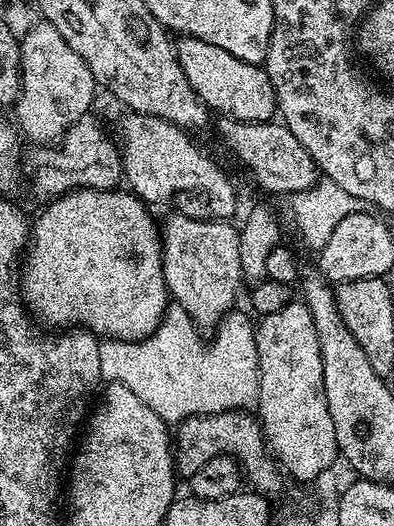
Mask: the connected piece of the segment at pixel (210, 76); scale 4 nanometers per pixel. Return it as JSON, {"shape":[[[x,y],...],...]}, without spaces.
{"shape":[[[182,36],[177,39],[176,49],[178,51],[178,63],[196,96],[200,101],[206,103],[211,111],[219,110],[222,114],[227,114],[227,119],[236,122],[269,122],[275,117],[278,109],[278,101],[274,98],[274,89],[270,83],[269,76],[266,75],[265,69],[261,65],[253,62],[245,62],[232,52],[224,48],[216,48],[216,44],[208,44],[199,38]]]}

